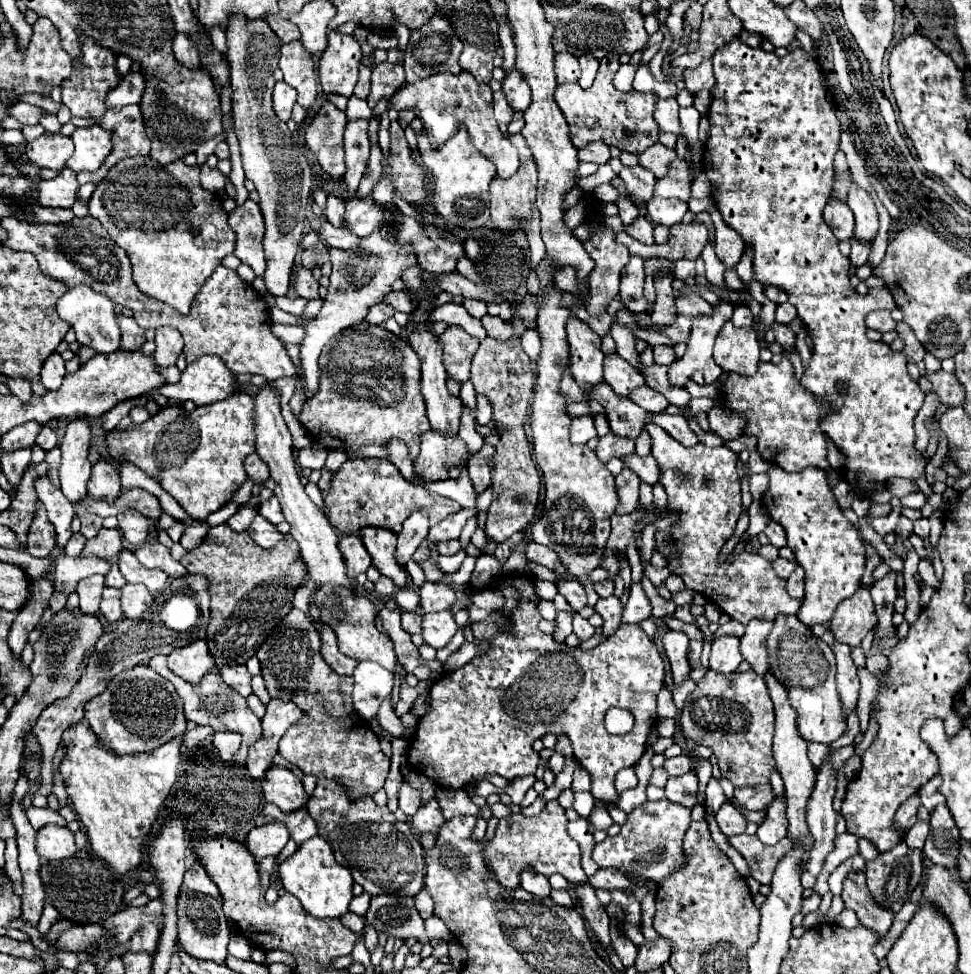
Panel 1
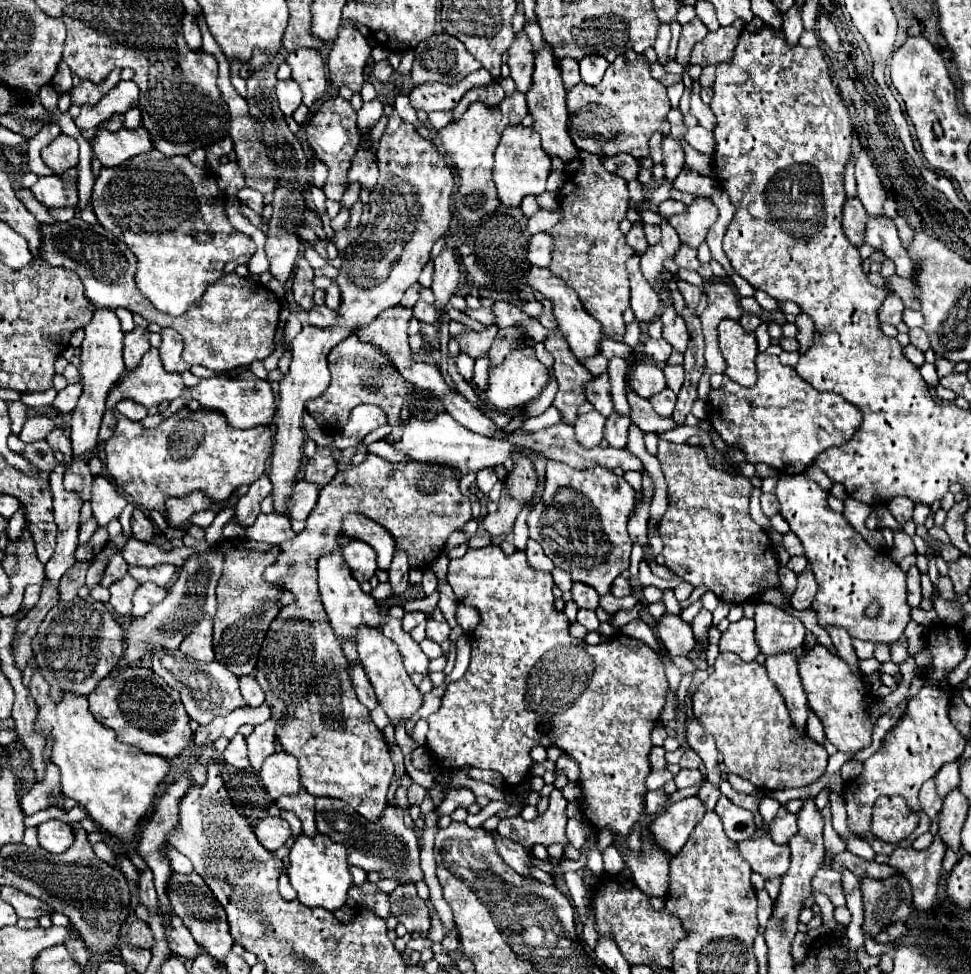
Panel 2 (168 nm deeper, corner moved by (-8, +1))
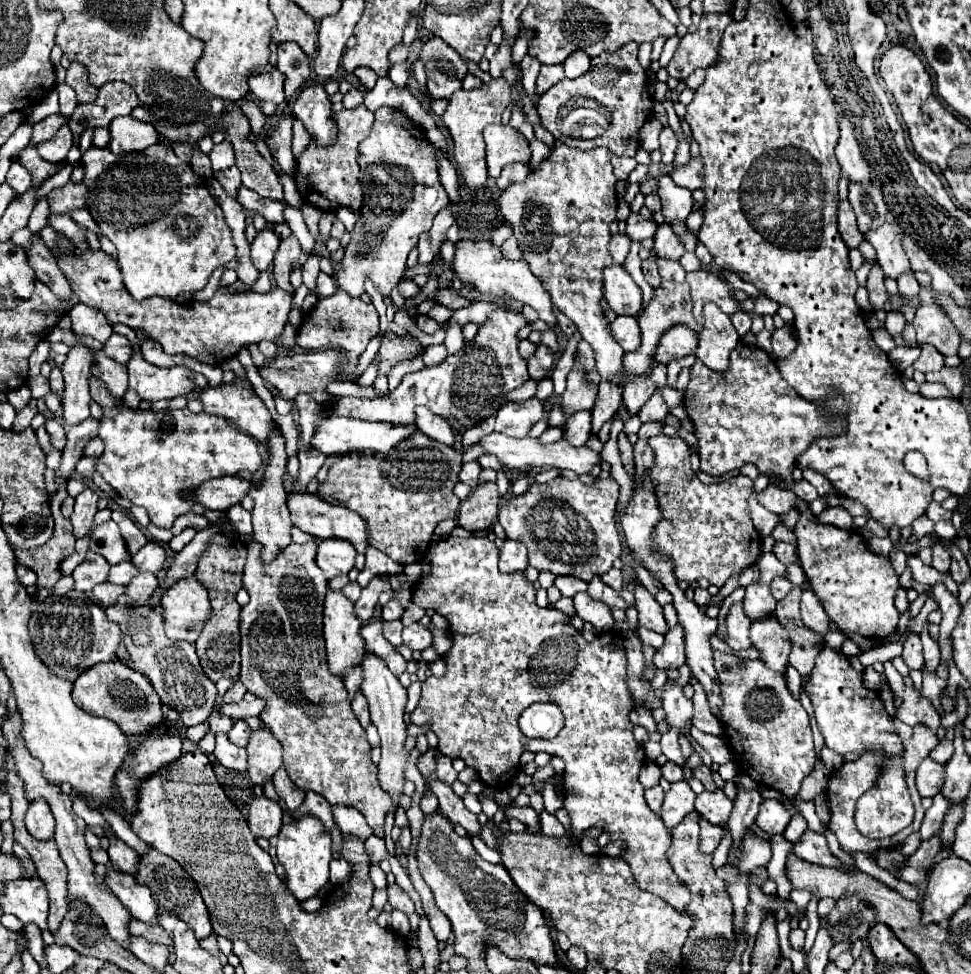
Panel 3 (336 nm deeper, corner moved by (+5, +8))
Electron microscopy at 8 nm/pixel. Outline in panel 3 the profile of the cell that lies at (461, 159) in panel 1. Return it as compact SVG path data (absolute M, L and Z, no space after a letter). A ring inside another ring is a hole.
M498 77L498 79L492 79L490 83L484 83L478 89L470 89L470 91L458 89L450 99L446 113L442 115L450 135L454 139L454 159L456 159L460 175L466 181L470 191L482 187L488 179L486 153L484 153L486 145L482 139L482 129L488 123L500 123L500 115L508 105L510 105L510 85L502 77Z

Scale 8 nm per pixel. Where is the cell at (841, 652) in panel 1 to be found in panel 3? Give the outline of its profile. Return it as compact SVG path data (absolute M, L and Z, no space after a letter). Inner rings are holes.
M802 589L800 609L802 609L802 621L806 627L814 629L820 635L828 633L828 621L830 619L828 619L822 603L818 601L818 597L814 595L812 589Z

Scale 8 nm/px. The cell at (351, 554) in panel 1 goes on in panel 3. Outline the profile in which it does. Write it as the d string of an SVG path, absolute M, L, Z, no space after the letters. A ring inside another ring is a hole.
M326 539L318 543L316 565L324 571L326 579L332 579L336 575L346 575L354 567L354 557L356 551L352 543L342 539Z

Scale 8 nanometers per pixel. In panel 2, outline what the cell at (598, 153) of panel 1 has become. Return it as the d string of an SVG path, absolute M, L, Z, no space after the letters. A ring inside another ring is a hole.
M615 154L611 158L601 156L603 158L603 166L605 170L611 170L619 176L623 176L625 180L635 180L637 172L639 172L639 160L633 158L631 154Z

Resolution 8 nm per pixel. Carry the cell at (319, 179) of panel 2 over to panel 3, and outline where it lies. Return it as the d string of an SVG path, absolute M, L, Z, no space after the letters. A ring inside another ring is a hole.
M294 119L294 139L292 139L294 155L298 157L302 153L302 147L308 147L308 143L310 143L310 135L308 135L306 127L298 119Z

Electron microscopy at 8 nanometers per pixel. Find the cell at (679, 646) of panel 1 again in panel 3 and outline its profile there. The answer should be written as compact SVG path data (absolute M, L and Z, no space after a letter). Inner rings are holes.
M640 583L636 587L636 591L634 591L634 597L636 597L636 605L634 607L638 611L638 623L664 635L668 631L668 625L666 625L662 607L656 603L656 599Z

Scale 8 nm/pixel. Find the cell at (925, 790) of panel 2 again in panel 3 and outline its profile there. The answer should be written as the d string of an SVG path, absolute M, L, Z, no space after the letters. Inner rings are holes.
M926 759L920 763L916 771L916 787L922 797L934 797L942 789L944 765L934 763L934 759Z

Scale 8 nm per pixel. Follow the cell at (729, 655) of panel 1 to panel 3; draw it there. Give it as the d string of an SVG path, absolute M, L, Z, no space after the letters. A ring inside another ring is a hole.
M734 603L730 607L728 617L726 617L726 627L728 627L728 639L726 639L726 643L730 645L730 649L740 651L740 649L752 647L750 635L748 635L748 631L750 631L750 619L744 613L742 603Z

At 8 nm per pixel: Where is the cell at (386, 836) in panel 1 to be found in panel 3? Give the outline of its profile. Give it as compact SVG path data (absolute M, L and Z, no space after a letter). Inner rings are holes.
M306 791L306 799L304 799L302 807L298 807L298 817L302 817L302 815L314 815L314 817L318 817L324 823L326 831L330 831L334 827L332 805L322 795L318 795L314 791Z

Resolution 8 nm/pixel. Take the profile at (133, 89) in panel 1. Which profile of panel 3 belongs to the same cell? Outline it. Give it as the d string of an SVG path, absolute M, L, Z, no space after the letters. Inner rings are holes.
M50 115L50 117L42 119L40 123L34 125L34 133L32 133L30 143L32 145L40 145L40 143L48 141L64 123L68 123L68 119L64 115Z

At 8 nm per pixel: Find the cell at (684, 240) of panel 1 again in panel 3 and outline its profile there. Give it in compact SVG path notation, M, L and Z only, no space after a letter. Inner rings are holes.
M662 175L658 181L658 197L662 199L662 215L666 223L672 221L686 221L692 211L692 193L684 187L678 187L670 175Z

